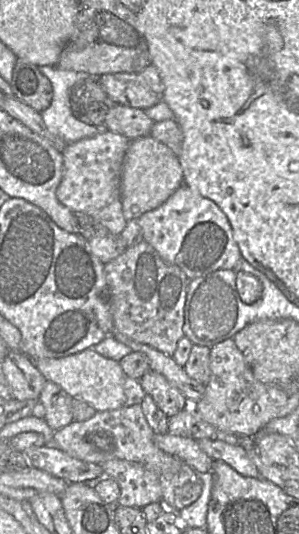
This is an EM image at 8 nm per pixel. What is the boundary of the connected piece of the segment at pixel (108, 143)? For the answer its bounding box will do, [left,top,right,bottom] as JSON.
[56,131,129,235]

